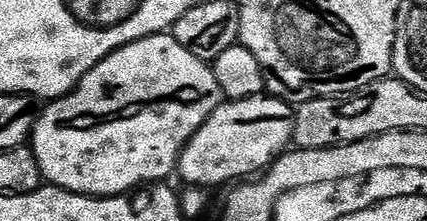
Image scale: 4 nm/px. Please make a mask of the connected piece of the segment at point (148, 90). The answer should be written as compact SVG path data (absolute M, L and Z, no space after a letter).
M164 33L161 35L150 35L144 39L138 39L136 43L126 43L124 47L119 47L112 55L107 55L89 73L85 73L83 80L75 86L74 91L46 104L47 107L38 112L35 129L31 132L29 146L35 152L37 165L41 169L44 180L50 186L60 187L63 191L72 191L78 195L94 195L96 197L106 197L109 195L125 195L144 185L154 185L170 180L170 175L176 174L179 166L179 158L185 149L185 145L205 125L205 121L215 111L221 102L221 92L217 85L217 77L214 70L204 60L193 57L189 49L185 49L175 40L174 34Z

